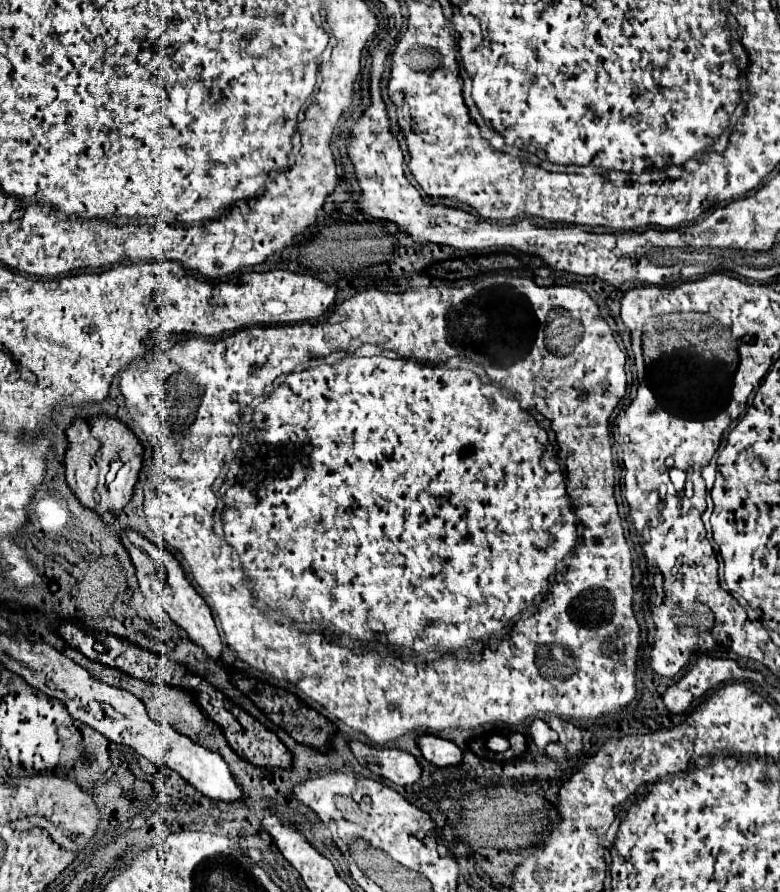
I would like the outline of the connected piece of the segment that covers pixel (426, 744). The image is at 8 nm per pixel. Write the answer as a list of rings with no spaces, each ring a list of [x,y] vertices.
[[[424,734],[418,738],[418,746],[422,750],[422,756],[434,764],[434,766],[456,766],[462,762],[462,750],[450,742],[450,740],[442,740],[440,736],[434,734]]]

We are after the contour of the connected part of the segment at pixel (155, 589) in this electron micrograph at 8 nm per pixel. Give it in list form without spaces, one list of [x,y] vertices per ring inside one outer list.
[[[132,530],[122,534],[122,540],[126,542],[126,548],[130,550],[130,558],[134,560],[136,576],[138,576],[140,590],[144,592],[144,596],[148,600],[160,604],[168,612],[168,616],[174,620],[174,624],[180,626],[190,636],[192,642],[196,642],[198,646],[204,648],[206,656],[210,660],[220,662],[220,658],[222,658],[222,644],[220,644],[220,636],[218,636],[218,630],[216,630],[210,606],[192,588],[192,584],[184,578],[184,572],[180,568],[180,564],[174,560],[174,556],[168,550],[148,542],[144,536],[140,536],[138,532],[132,532]]]

